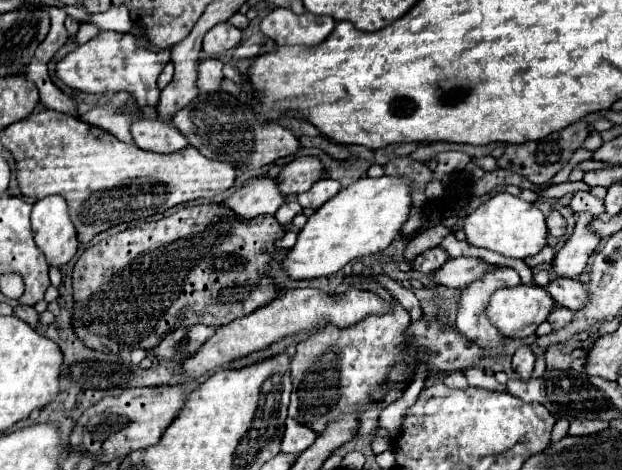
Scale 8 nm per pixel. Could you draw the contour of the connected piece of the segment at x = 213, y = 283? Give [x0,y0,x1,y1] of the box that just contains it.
[70,205,284,351]

